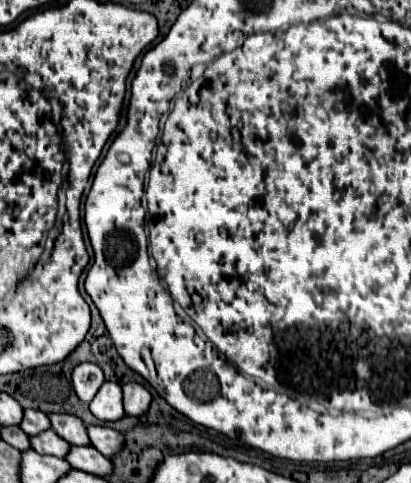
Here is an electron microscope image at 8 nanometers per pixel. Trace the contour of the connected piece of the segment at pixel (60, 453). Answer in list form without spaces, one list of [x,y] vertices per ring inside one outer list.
[[[53,429],[51,431],[43,431],[43,435],[31,437],[31,445],[39,455],[55,455],[55,457],[67,457],[69,453],[69,443],[65,439],[61,439]]]

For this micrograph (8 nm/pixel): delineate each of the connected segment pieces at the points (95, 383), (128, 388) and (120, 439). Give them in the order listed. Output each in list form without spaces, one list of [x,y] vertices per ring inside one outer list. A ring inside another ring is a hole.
[[[81,363],[73,371],[73,389],[83,403],[89,403],[103,383],[103,371],[95,363]]]
[[[127,383],[123,385],[123,405],[127,415],[141,417],[151,405],[151,393],[139,383]]]
[[[89,425],[87,427],[89,439],[93,443],[93,447],[103,453],[105,457],[115,457],[123,445],[125,445],[125,437],[123,433],[111,429],[111,427],[101,427],[101,425]]]

